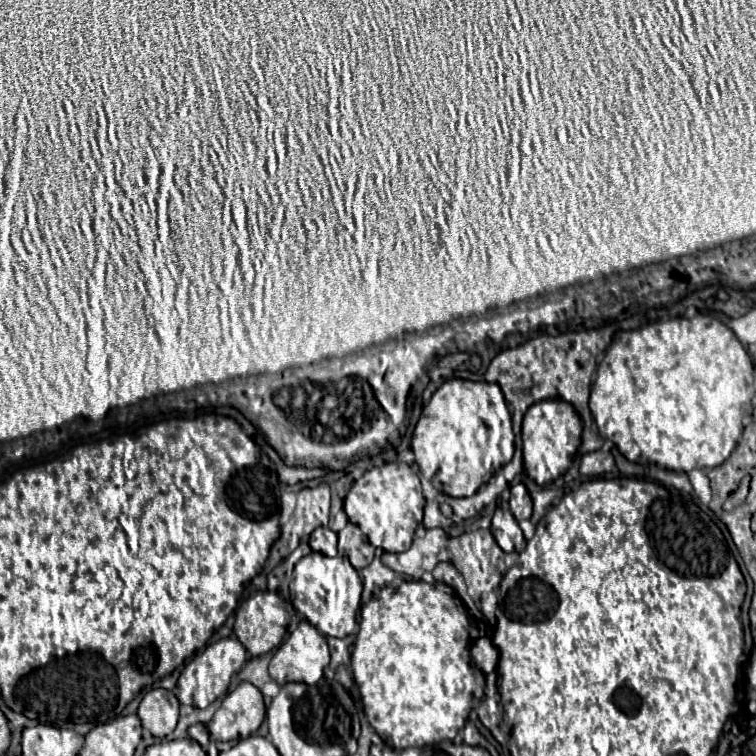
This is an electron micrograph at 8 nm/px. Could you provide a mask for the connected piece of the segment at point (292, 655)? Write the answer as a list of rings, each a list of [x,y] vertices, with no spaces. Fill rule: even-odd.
[[[300,621],[298,629],[274,653],[268,671],[270,671],[270,677],[278,685],[284,685],[284,683],[290,683],[290,681],[314,685],[322,677],[328,661],[330,661],[330,651],[328,651],[328,645],[326,645],[326,637],[322,633],[318,633],[318,629],[314,629],[314,625],[310,625],[308,621]]]

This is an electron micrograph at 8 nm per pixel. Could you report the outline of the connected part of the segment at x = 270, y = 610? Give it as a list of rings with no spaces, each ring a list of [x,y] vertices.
[[[270,591],[264,593],[256,593],[250,597],[250,601],[244,601],[238,609],[236,609],[236,623],[234,623],[234,633],[238,637],[238,641],[242,641],[242,645],[246,647],[246,651],[252,657],[260,657],[270,653],[272,649],[276,649],[284,635],[286,635],[286,625],[288,625],[288,613],[286,613],[286,605],[284,601]]]

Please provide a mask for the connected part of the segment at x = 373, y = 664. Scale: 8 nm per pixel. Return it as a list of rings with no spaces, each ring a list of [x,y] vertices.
[[[402,581],[398,585],[388,585],[384,587],[378,595],[372,597],[368,605],[362,607],[360,611],[360,631],[356,635],[356,643],[352,647],[352,674],[354,681],[358,683],[360,697],[364,703],[364,713],[370,721],[370,725],[376,729],[376,733],[382,737],[384,743],[388,743],[394,749],[406,749],[406,747],[424,747],[430,743],[438,743],[442,739],[454,739],[456,733],[464,727],[470,711],[482,701],[484,697],[484,687],[486,687],[486,677],[478,665],[472,663],[470,659],[470,635],[469,629],[474,620],[468,613],[462,603],[462,599],[450,589],[446,583],[424,583],[424,581]]]

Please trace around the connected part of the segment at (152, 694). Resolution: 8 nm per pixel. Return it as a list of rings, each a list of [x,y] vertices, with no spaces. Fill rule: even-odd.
[[[152,689],[144,695],[138,707],[142,727],[154,737],[166,737],[178,723],[178,699],[172,691]]]

